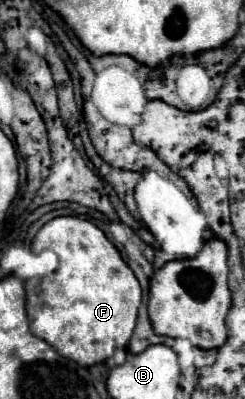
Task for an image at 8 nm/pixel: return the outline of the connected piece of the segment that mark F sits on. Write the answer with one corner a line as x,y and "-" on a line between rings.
60,216
46,222
32,240
32,252
42,250
56,252
60,264
52,274
26,282
32,334
80,366
106,362
116,348
126,348
136,326
142,292
116,246
92,222

